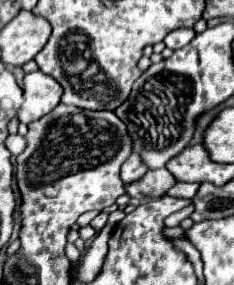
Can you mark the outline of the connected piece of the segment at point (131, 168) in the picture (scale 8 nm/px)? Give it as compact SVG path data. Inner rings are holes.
M131 154L125 164L121 166L121 180L123 184L131 184L137 182L143 174L145 174L145 166L141 166L141 158L137 158L137 154Z

